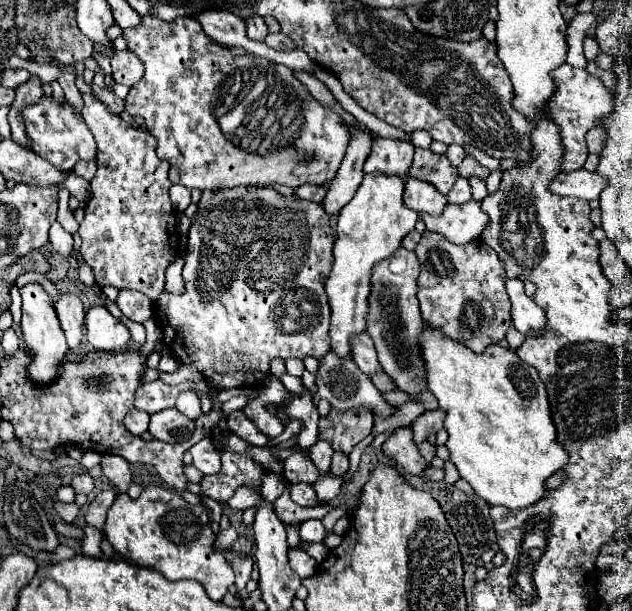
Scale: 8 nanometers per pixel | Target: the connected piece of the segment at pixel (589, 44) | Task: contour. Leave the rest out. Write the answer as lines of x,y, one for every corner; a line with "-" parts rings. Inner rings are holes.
586,35
586,39
584,39
584,55
586,55
586,59
594,61
598,57
598,53
600,53
600,47
598,47
596,39
592,35

